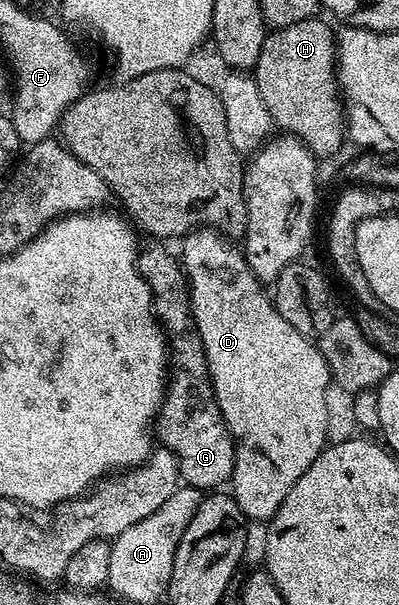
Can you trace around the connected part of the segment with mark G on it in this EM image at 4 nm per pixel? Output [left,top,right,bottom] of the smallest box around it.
[138,245,235,492]

